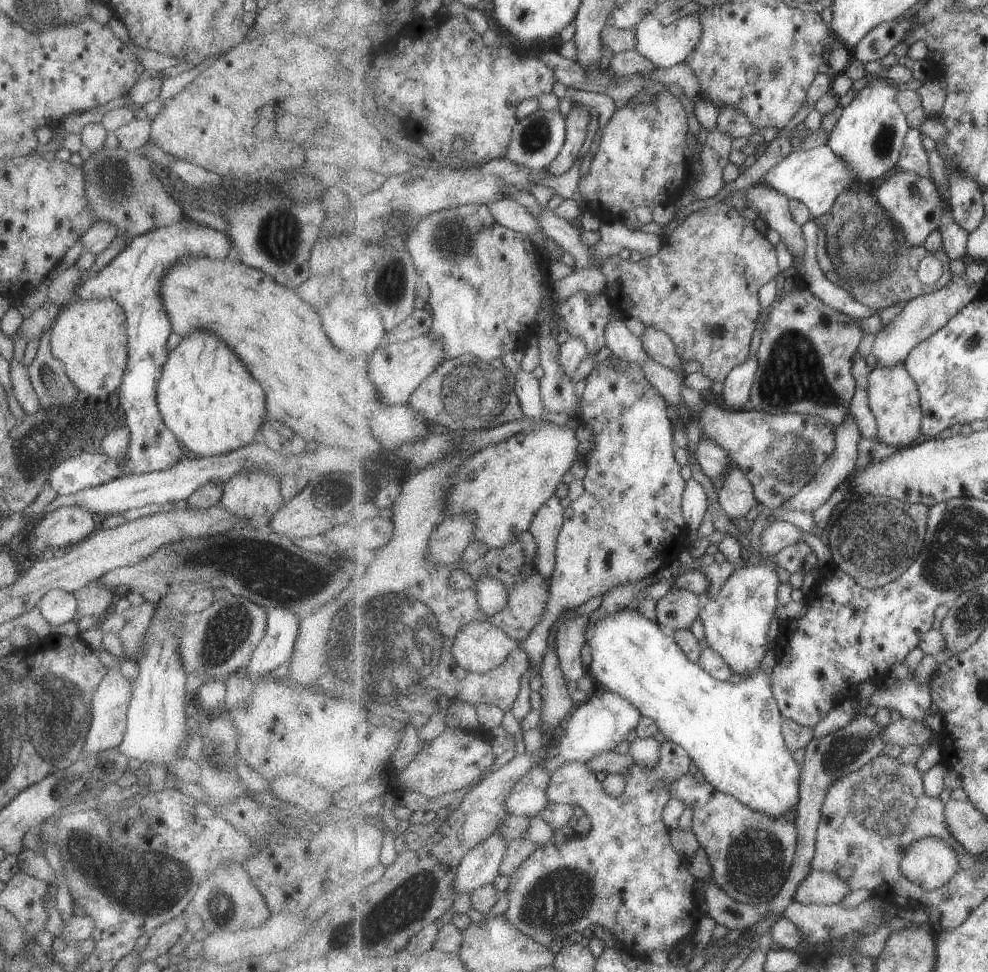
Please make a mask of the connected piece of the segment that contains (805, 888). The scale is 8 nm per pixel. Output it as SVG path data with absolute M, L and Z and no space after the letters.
M814 870L801 882L795 900L805 905L833 905L847 897L853 888L833 872Z

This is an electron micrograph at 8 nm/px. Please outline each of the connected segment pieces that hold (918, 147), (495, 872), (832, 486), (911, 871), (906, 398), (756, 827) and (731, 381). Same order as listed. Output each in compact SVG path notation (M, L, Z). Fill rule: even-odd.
M909 130L898 166L901 171L917 172L919 176L933 180L933 172L931 172L931 164L929 164L929 152L923 146L923 137L924 135L919 130Z
M499 829L481 842L473 850L469 850L461 862L460 871L455 882L457 896L467 893L473 894L479 888L493 883L500 875L501 862L505 858L505 852L510 842L503 838Z
M850 413L849 418L847 418L841 426L836 428L837 448L835 452L833 452L833 456L821 466L817 475L814 476L813 481L808 486L805 486L805 488L801 490L801 493L789 499L781 508L794 509L798 512L812 514L821 505L825 504L825 502L831 498L831 494L847 480L847 476L850 476L856 470L861 436L862 434L859 426L857 426L857 420L855 420L855 416L851 416Z
M927 836L909 846L901 860L901 870L907 878L927 892L933 892L951 881L957 874L957 852L941 838Z
M905 362L893 368L875 367L868 377L869 405L877 420L877 436L880 442L898 449L912 446L923 439L923 416L920 404L920 390L911 378Z
M685 774L671 784L671 798L683 800L691 808L694 815L691 830L706 851L714 880L722 890L741 903L760 904L777 898L797 856L798 806L789 814L774 818L752 810L735 796L720 792L709 780L697 782L693 774Z
M758 352L749 354L747 362L733 368L732 374L725 380L722 395L729 408L734 410L745 408L751 400L751 392L759 368Z

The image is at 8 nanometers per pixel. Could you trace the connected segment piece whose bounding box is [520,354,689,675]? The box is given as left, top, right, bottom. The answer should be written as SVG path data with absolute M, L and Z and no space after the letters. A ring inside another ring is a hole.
M614 354L606 360L603 360L603 362L595 364L592 374L586 380L587 383L584 389L584 395L580 402L580 413L584 424L590 428L591 434L595 438L595 444L586 461L587 472L583 479L585 494L566 508L564 524L557 540L556 566L552 579L550 580L550 598L549 602L547 602L547 608L545 608L545 612L543 612L543 619L535 626L531 636L520 645L523 650L527 651L527 654L529 654L532 660L533 675L541 673L541 664L543 664L543 660L545 660L545 656L547 656L547 650L549 650L551 628L553 628L554 621L556 621L563 612L575 609L581 606L581 604L585 604L590 598L605 596L611 588L615 588L615 586L619 586L619 584L639 582L643 580L643 578L651 576L651 574L659 573L663 568L677 560L679 554L687 547L688 542L689 530L683 513L683 496L688 481L681 476L681 466L675 462L674 453L676 447L673 443L674 426L673 422L671 422L671 418L669 418L670 412L667 400L661 395L661 392L647 380L647 376L645 376L645 372L643 372L641 366L637 366L637 364L633 364L633 362L625 362L625 360L618 358Z

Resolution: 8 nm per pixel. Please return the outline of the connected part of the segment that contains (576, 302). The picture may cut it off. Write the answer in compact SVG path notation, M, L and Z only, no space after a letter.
M577 292L556 307L569 335L585 340L591 357L607 346L605 330L614 311L613 302L607 295Z

